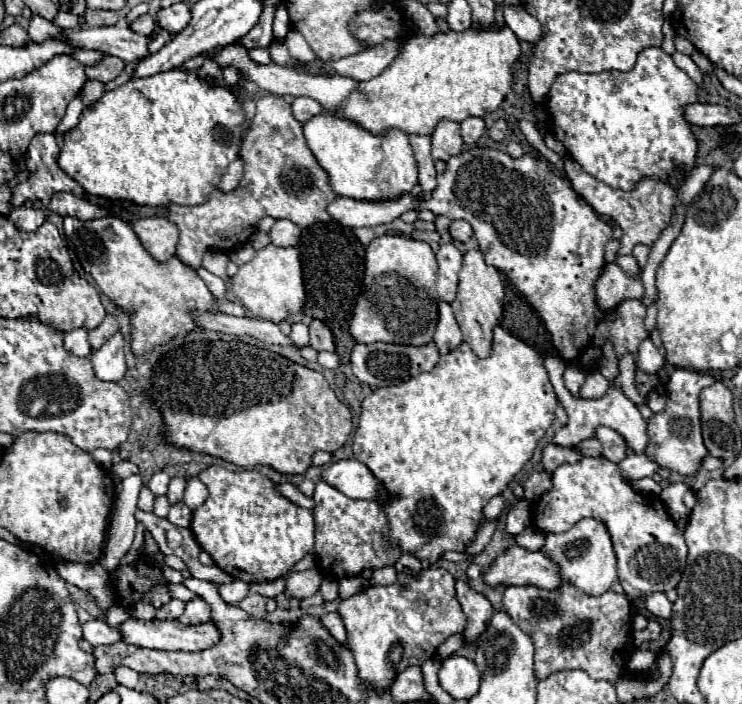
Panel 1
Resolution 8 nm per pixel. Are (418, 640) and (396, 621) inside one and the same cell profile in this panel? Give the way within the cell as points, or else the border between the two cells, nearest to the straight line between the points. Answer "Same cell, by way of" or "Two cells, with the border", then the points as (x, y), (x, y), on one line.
Same cell, by way of (404, 633)

